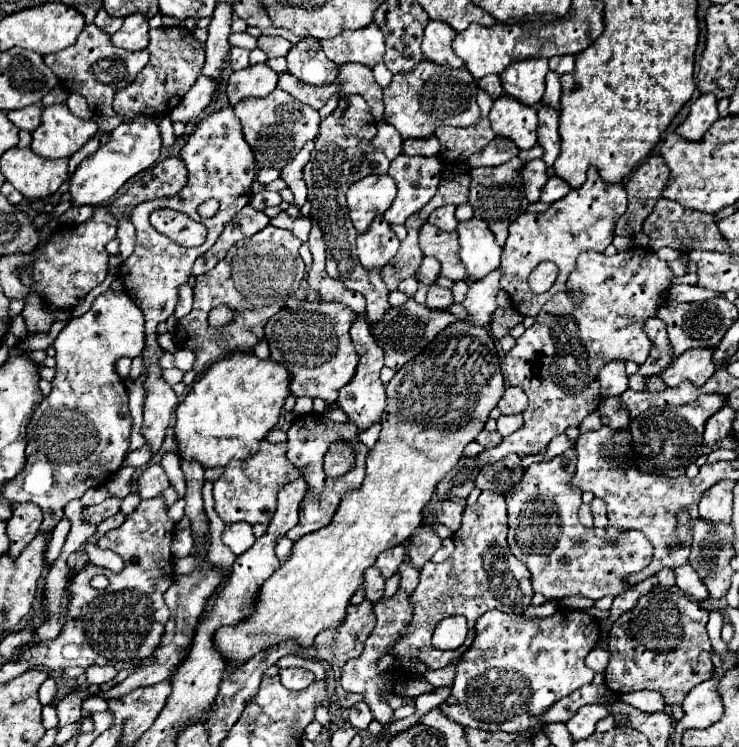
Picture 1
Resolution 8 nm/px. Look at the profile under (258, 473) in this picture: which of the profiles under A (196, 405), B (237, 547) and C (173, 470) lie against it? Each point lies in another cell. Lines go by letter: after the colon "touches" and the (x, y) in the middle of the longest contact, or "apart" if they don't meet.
A: touches (248, 458)
B: touches (240, 521)
C: apart

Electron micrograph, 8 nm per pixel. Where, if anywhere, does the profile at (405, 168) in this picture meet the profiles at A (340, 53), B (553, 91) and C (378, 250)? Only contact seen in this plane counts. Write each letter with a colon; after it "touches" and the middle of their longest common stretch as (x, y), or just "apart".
A: apart
B: apart
C: touches (386, 219)

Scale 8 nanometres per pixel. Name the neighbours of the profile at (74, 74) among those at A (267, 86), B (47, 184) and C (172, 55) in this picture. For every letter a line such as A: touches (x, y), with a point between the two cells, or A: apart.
A: apart
B: apart
C: touches (131, 81)

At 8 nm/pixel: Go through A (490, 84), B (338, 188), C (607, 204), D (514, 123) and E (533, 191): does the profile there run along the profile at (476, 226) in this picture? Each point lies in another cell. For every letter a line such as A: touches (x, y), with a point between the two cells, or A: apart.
A: apart
B: apart
C: touches (500, 257)
D: apart
E: apart

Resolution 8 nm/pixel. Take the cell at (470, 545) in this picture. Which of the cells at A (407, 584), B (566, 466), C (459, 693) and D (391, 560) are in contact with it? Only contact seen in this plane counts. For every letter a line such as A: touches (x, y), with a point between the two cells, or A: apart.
A: touches (417, 582)
B: touches (510, 549)
C: touches (482, 615)
D: apart

